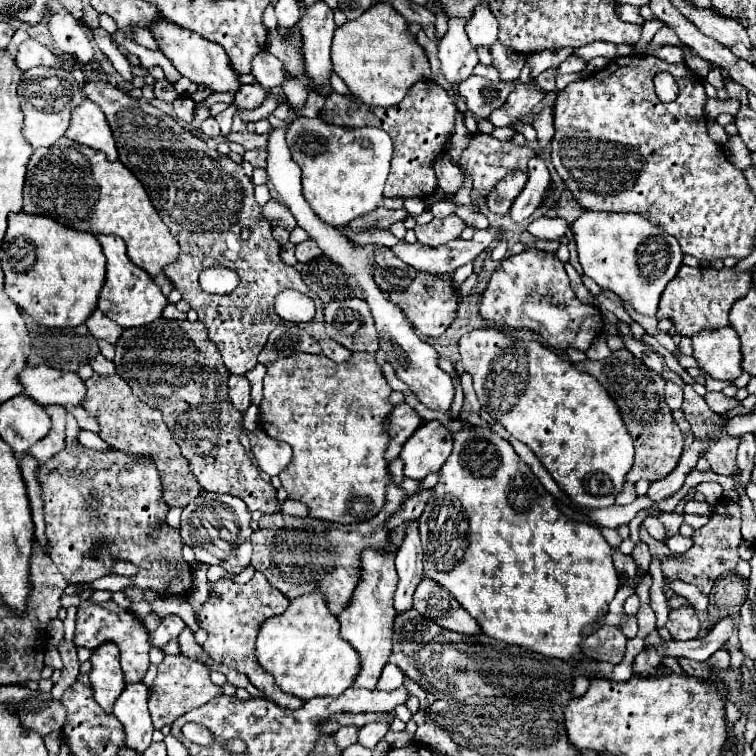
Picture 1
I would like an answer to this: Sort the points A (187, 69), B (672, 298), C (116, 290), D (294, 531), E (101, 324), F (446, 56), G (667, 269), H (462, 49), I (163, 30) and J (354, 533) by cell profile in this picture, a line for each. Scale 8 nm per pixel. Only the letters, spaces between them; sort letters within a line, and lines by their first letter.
A I
B
C
D J
E
F H
G

